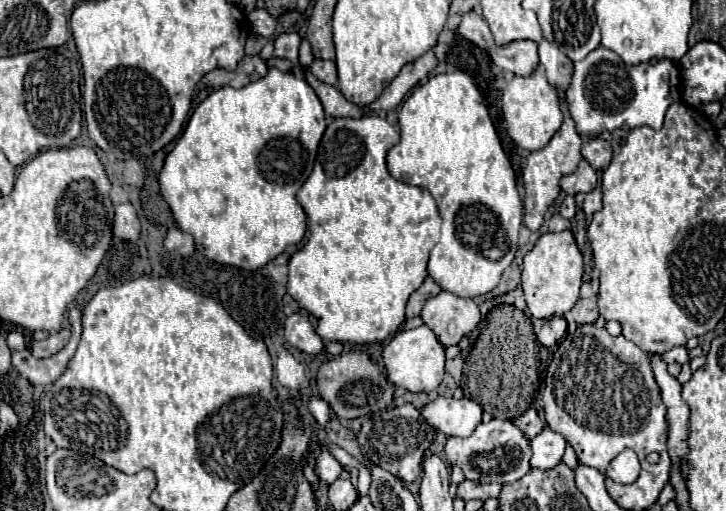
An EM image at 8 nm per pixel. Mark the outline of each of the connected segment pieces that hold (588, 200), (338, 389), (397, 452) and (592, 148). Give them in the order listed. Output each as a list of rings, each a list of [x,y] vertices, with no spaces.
[[[596,188],[588,194],[578,194],[576,202],[578,202],[578,208],[582,208],[586,212],[586,218],[590,218],[594,212],[602,210],[602,190]]]
[[[348,352],[328,360],[320,366],[316,382],[320,398],[324,398],[330,404],[332,412],[338,418],[362,418],[386,408],[392,402],[392,384],[380,374],[378,366],[364,352]]]
[[[404,404],[392,408],[390,412],[380,412],[366,420],[358,432],[358,444],[366,462],[388,470],[392,476],[400,478],[404,484],[410,484],[420,478],[422,474],[422,456],[432,444],[436,430],[426,424],[426,420],[418,414],[418,408],[412,404]]]
[[[590,138],[582,144],[582,158],[594,170],[604,170],[612,160],[612,146],[604,138]]]

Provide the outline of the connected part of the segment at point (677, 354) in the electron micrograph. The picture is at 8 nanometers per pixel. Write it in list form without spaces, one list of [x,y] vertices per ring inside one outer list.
[[[680,346],[680,348],[672,348],[670,352],[664,352],[664,354],[662,354],[662,360],[664,360],[666,364],[672,364],[672,362],[684,364],[684,362],[688,360],[688,350],[686,350],[684,346]]]

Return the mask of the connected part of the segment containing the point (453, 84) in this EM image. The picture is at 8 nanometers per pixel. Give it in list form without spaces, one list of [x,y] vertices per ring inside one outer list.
[[[466,72],[436,74],[428,82],[414,88],[398,112],[400,142],[390,148],[386,164],[390,174],[406,184],[426,188],[440,210],[444,228],[440,242],[432,248],[428,274],[442,286],[442,290],[456,296],[474,298],[488,294],[500,282],[502,272],[510,266],[518,250],[518,230],[523,221],[523,202],[518,194],[516,176],[509,156],[484,104],[484,98]]]

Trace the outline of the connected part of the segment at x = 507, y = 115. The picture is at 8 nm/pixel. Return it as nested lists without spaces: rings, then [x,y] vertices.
[[[538,64],[536,70],[522,78],[522,76],[514,76],[506,90],[502,92],[502,112],[504,112],[504,120],[506,120],[506,130],[508,136],[514,140],[515,144],[526,150],[540,150],[542,146],[546,146],[550,142],[550,138],[560,130],[562,126],[562,110],[560,110],[560,102],[558,102],[558,94],[556,88],[548,82],[544,68]]]

